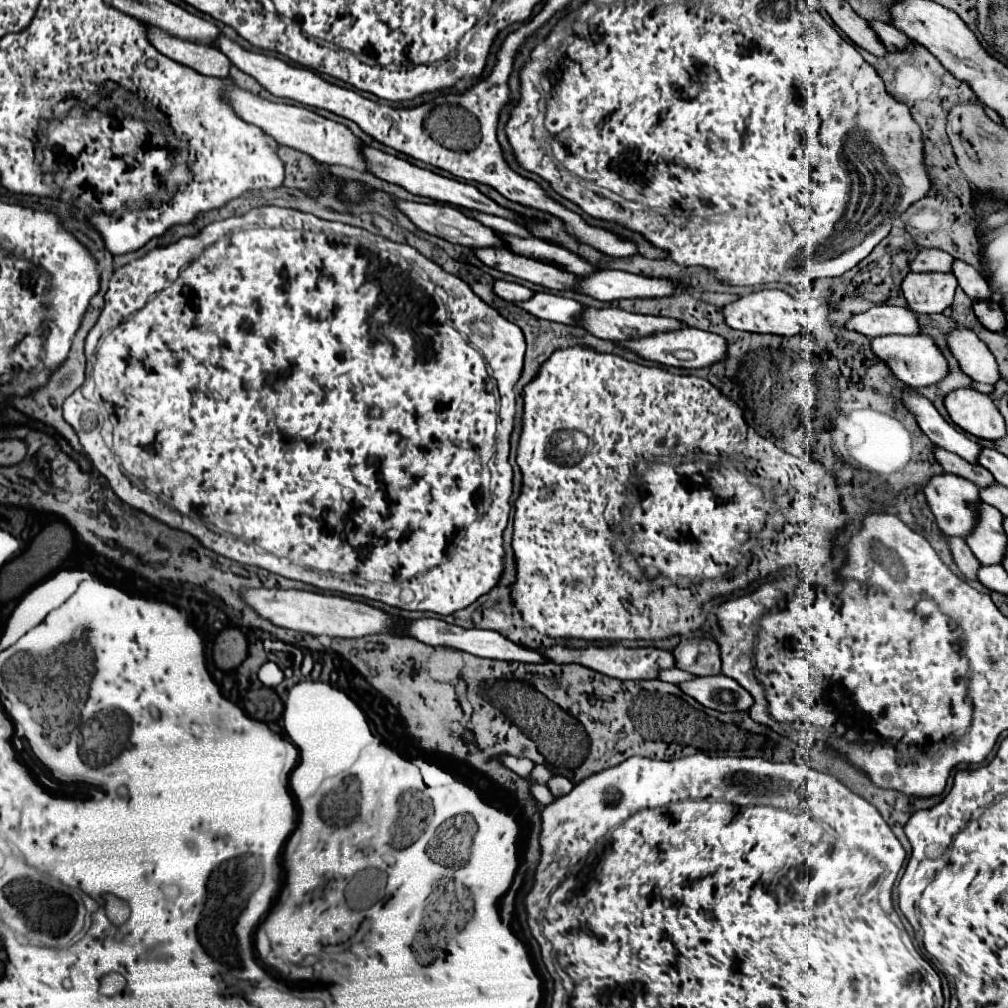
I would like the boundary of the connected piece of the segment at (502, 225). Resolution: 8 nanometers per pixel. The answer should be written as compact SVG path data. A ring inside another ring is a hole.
M456 207L468 215L472 215L476 221L480 221L482 225L494 229L494 231L500 231L500 233L510 233L510 235L518 235L518 237L532 237L524 227L518 227L516 221L510 221L510 219L504 219L504 217L496 217L496 215L488 215L488 213L478 213L478 211L470 211L470 209L462 209L462 207Z

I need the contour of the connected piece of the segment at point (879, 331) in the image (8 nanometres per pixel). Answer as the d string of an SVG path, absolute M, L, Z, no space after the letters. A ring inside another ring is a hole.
M876 305L864 313L852 315L846 325L848 331L858 331L866 337L880 337L880 335L916 335L920 333L918 321L914 311L904 307L890 307L890 305Z

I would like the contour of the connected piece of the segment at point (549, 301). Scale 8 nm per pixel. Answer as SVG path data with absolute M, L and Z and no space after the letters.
M536 293L524 303L514 303L520 309L528 311L530 315L538 319L548 319L548 321L558 321L558 323L568 323L574 325L574 319L582 313L584 305L580 305L574 299L558 297L552 293Z

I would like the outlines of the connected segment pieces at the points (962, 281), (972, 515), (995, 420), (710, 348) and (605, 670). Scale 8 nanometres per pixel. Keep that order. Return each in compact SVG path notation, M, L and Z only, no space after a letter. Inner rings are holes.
M954 259L952 263L952 273L958 279L958 285L964 289L964 293L972 299L990 299L990 287L988 281L982 277L980 271L976 271L972 265L962 263L960 259Z
M944 473L928 479L924 495L938 527L946 535L966 537L976 521L976 505L980 501L978 487L972 481Z
M958 389L946 395L944 407L950 419L964 431L980 439L1000 439L1006 435L1006 423L996 411L994 401L974 389Z
M684 327L682 331L662 331L662 333L656 333L656 335L634 339L634 341L620 341L616 345L636 353L638 357L642 357L646 361L662 363L662 365L668 365L668 367L682 367L682 369L708 367L716 361L722 361L724 355L726 355L726 341L720 335L700 331L700 329L694 329L694 327Z
M552 645L552 647L544 647L544 649L536 649L538 653L544 655L544 659L548 663L556 663L556 665L582 665L588 667L592 671L598 671L602 675L608 677L616 677L616 679L654 679L658 675L660 669L670 669L674 667L674 657L670 651L664 649L656 649L656 647L622 647L622 645L608 645L608 647L584 647L584 649L574 649L574 647L564 647L564 645Z

